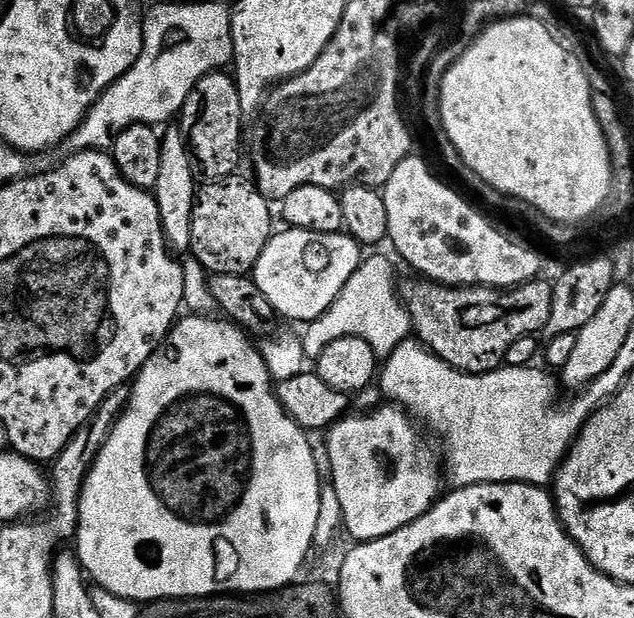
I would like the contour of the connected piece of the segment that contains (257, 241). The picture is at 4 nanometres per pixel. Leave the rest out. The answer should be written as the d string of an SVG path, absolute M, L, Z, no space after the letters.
M236 174L226 180L204 183L195 197L190 255L198 258L204 270L217 276L251 276L261 250L265 250L273 235L272 205L250 179L242 180L241 176Z

